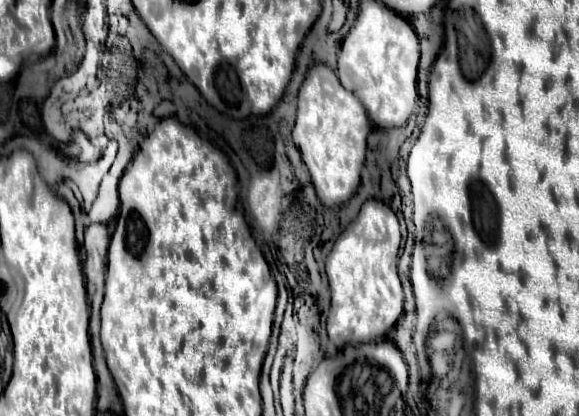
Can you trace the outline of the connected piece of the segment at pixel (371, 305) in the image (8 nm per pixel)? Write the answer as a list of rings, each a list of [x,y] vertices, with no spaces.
[[[375,198],[361,206],[357,218],[335,240],[325,260],[325,270],[331,290],[327,334],[337,348],[383,338],[403,314],[403,288],[397,276],[399,244],[401,232],[395,212]]]

